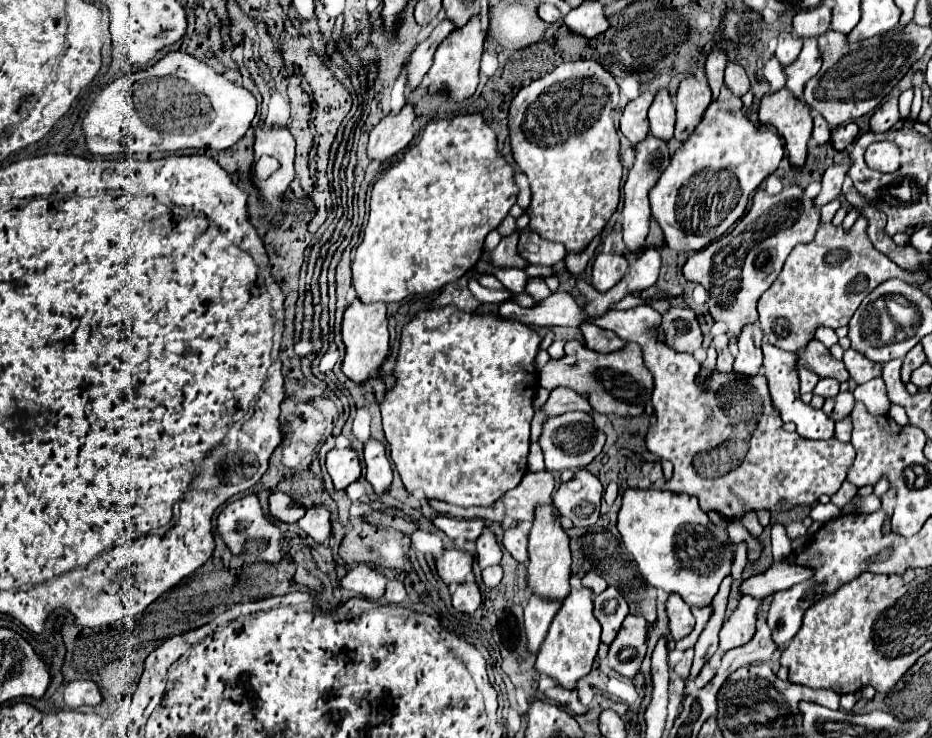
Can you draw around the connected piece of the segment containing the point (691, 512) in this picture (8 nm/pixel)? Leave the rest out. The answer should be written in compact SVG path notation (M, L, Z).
M627 489L623 493L623 507L619 511L617 529L621 533L623 545L635 557L639 571L643 573L645 581L657 589L667 593L679 593L683 601L691 607L711 605L713 597L719 591L721 581L731 573L731 563L735 557L735 549L731 547L731 539L725 527L717 527L711 523L707 513L699 507L697 497L691 495L677 495L659 489Z

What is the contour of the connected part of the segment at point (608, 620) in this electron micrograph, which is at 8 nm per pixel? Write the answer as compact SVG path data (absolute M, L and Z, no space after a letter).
M611 585L601 595L595 595L595 617L603 627L603 633L601 633L603 643L609 645L615 639L627 615L629 615L629 605L617 587Z

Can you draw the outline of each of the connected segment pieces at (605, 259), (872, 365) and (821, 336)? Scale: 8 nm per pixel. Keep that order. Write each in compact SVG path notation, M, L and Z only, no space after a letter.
M599 253L593 263L593 287L601 293L609 291L627 273L627 267L629 265L623 253Z
M847 349L845 355L843 355L843 363L847 365L851 377L861 385L869 379L875 379L875 377L881 377L881 365L867 359L863 353L855 351L855 349Z
M821 327L821 329L817 329L815 339L821 341L825 347L831 347L831 345L837 343L837 335L835 335L835 331L829 329L829 327Z

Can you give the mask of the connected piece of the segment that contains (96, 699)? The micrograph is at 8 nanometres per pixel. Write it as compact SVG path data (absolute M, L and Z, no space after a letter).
M71 681L65 685L63 695L65 695L65 705L69 709L101 703L101 691L95 681Z

